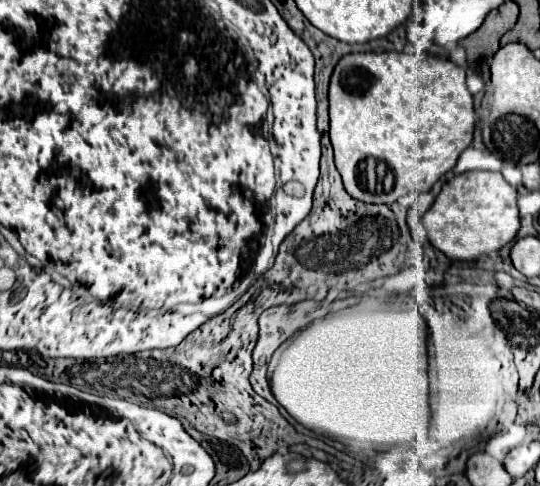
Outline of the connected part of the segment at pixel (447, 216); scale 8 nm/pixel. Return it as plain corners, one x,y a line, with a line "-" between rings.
471,170
463,172
459,176
453,176
447,184
447,192
443,190
437,194
433,206
425,212
423,224
427,228
429,242
441,250
447,258
453,260
475,260
481,254
501,250
505,244
509,244
517,230
519,230
519,210
517,210
517,190
501,176
501,172
483,172
483,170

